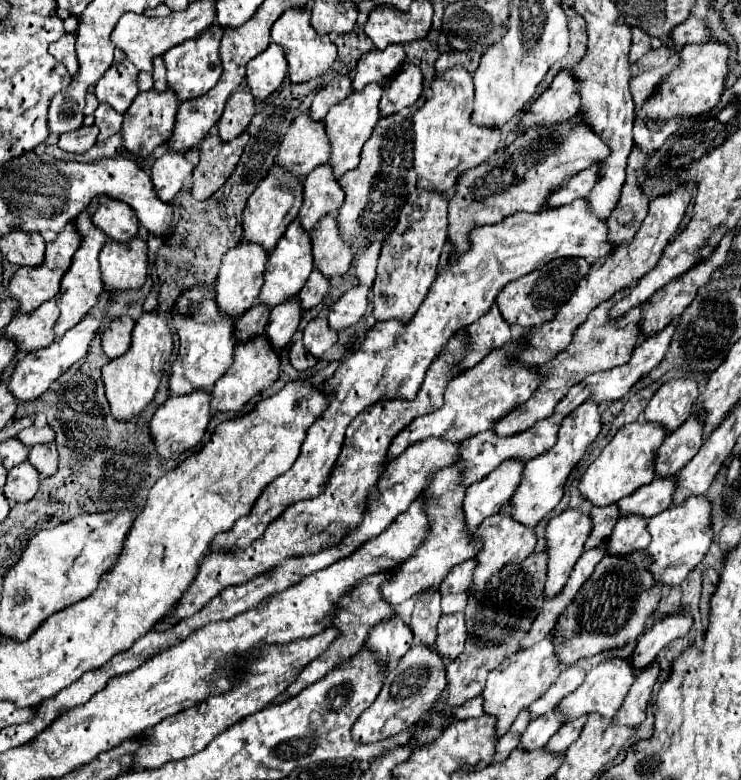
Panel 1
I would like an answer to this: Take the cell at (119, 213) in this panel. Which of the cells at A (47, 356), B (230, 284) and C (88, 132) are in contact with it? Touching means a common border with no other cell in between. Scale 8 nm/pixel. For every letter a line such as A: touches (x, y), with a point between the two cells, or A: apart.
A: apart
B: apart
C: apart

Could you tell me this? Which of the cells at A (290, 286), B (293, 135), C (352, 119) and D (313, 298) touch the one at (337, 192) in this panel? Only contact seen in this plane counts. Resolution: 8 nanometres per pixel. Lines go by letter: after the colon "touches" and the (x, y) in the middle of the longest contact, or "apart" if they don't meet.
A: touches (302, 226)
B: touches (314, 168)
C: touches (333, 170)
D: apart

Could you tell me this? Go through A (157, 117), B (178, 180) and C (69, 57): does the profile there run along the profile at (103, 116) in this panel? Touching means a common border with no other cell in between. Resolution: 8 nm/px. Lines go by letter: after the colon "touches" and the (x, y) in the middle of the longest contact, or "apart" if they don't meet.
A: touches (122, 123)
B: apart
C: apart

